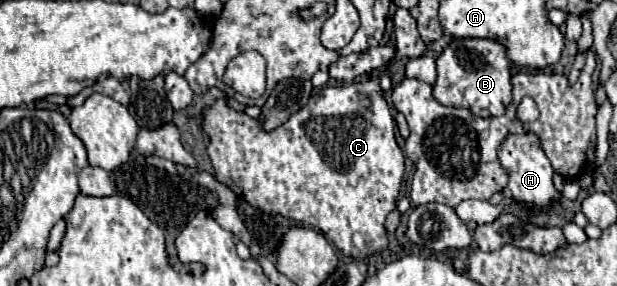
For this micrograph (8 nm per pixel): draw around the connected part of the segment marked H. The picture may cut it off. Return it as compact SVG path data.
M525 132L525 134L513 134L509 136L499 150L499 160L509 172L509 184L505 186L503 194L507 198L513 198L517 202L523 202L529 210L541 210L543 206L549 206L551 202L559 200L559 194L553 186L553 166L545 158L541 144L537 136Z

